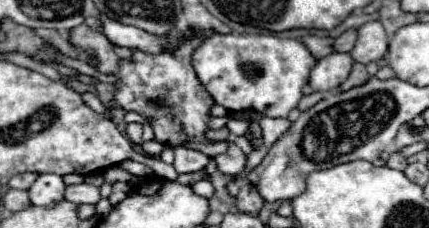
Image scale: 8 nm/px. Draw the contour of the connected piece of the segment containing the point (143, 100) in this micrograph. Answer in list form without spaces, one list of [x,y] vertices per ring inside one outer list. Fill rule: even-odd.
[[[172,29],[166,37],[174,45],[170,51],[160,51],[158,55],[144,53],[140,49],[132,49],[130,59],[120,59],[116,75],[116,93],[114,99],[124,111],[140,113],[148,125],[154,129],[156,141],[166,147],[180,147],[186,143],[204,143],[210,145],[206,133],[210,131],[210,109],[214,107],[214,99],[206,93],[200,83],[194,67],[192,53],[204,41],[202,35],[196,35],[196,29],[178,31]]]

